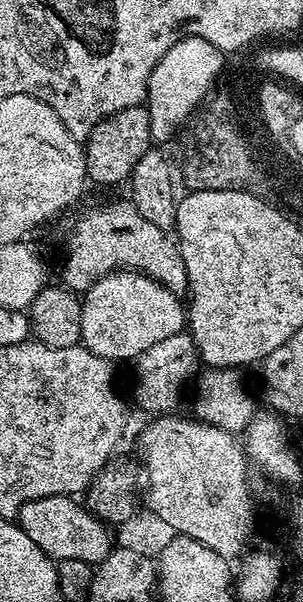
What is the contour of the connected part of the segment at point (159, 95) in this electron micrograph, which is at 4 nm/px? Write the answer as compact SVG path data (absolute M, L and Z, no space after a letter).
M197 35L183 36L170 50L154 65L148 78L148 98L146 106L150 113L150 133L153 140L168 139L172 130L181 123L187 124L193 118L198 107L200 95L204 95L204 87L212 83L212 75L216 75L216 59L220 50L210 41Z

